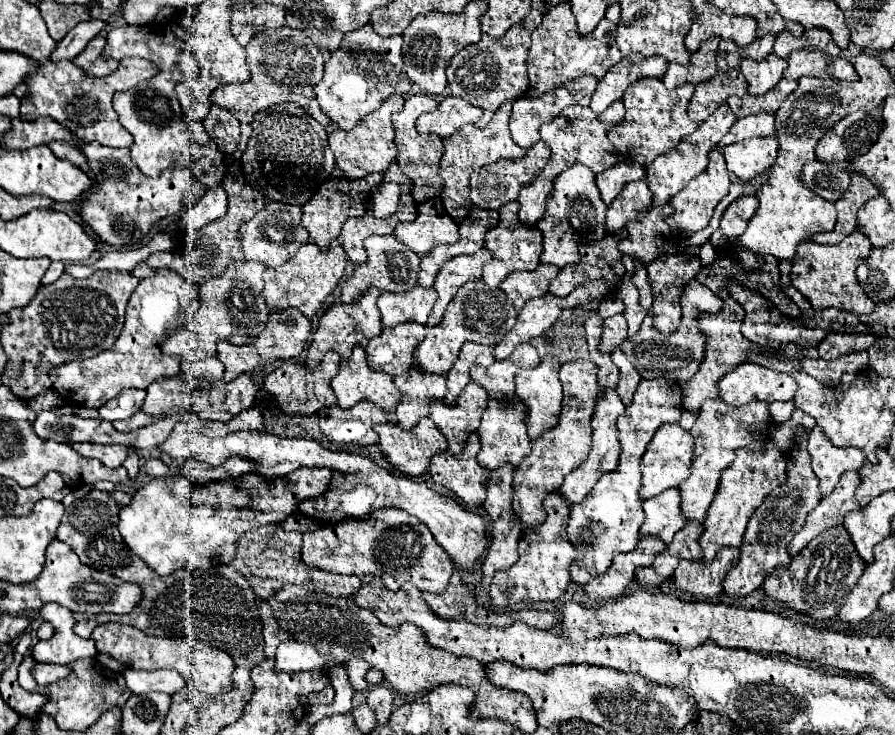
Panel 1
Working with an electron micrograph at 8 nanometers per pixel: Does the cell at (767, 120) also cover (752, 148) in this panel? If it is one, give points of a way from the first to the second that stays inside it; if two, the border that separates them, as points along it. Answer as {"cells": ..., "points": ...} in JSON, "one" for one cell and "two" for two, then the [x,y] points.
{"cells":"two","points":[[723,153],[724,148],[727,147],[727,145],[732,145],[733,143],[740,143],[741,141],[747,140],[748,138],[768,137],[775,134]]}

